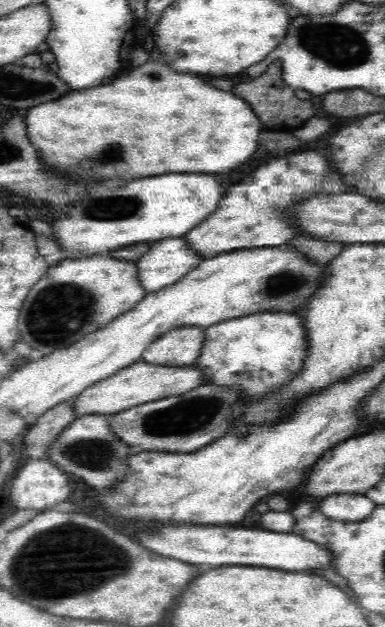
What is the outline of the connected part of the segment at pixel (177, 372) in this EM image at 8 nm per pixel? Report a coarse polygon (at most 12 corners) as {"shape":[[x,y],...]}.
{"shape":[[143,359],[72,398],[74,417],[108,416],[206,384],[193,366]]}

